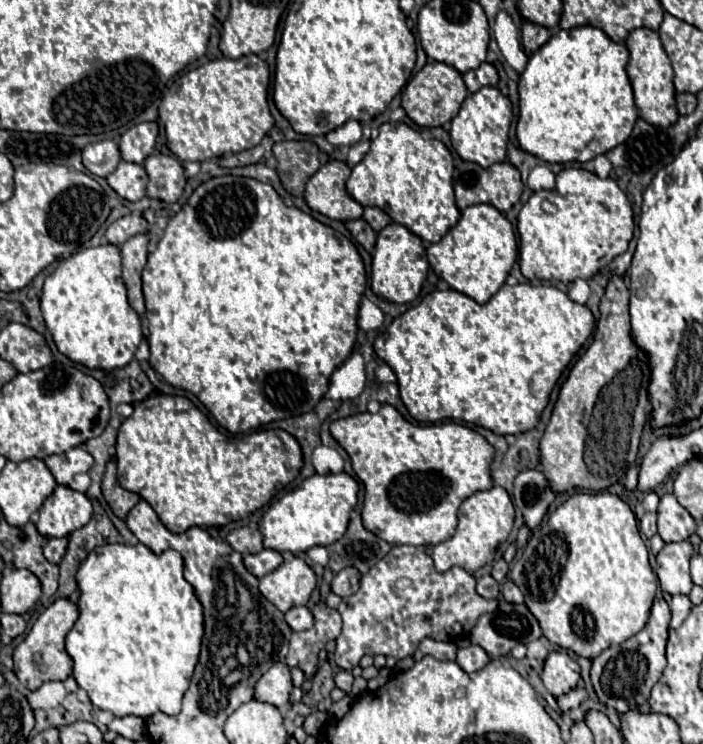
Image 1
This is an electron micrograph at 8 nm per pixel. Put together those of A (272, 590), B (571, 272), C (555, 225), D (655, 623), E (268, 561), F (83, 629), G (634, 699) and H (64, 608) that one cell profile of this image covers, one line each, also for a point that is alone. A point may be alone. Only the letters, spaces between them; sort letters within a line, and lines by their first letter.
A
B C
D G
E
F
H

